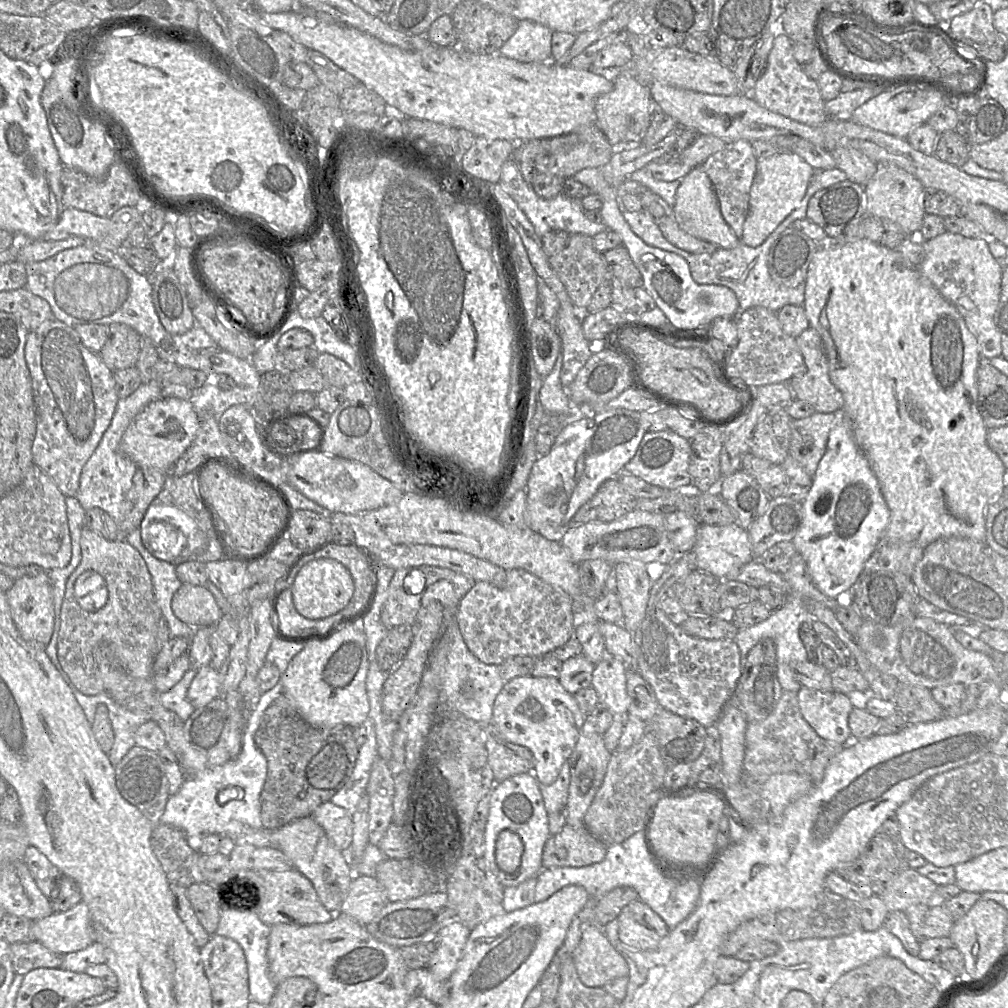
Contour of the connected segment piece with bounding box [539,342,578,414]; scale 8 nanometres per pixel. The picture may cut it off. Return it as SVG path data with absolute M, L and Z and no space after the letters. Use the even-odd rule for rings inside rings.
M562 342L559 353L552 371L544 378L539 392L540 402L548 414L573 414L578 411L568 396L567 390L562 386L560 373L562 369Z

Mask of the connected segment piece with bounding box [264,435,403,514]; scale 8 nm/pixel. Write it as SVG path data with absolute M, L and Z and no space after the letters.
M264 436L264 447L282 459L288 459L290 470L288 483L296 490L323 508L338 513L354 514L375 510L397 503L403 493L390 481L380 476L369 466L350 459L323 452L306 452L284 456L276 453Z

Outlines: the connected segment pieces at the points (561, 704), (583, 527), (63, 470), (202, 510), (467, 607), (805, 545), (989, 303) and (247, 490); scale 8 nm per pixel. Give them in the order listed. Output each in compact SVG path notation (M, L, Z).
M522 676L506 682L495 699L492 721L508 741L524 746L532 752L535 759L533 774L540 785L551 785L557 779L563 764L570 758L586 722L586 715L573 695L565 690L557 678Z
M635 509L610 522L590 521L572 524L560 543L577 565L585 560L602 559L613 566L633 560L644 564L658 562L663 566L668 566L678 554L668 538L665 515Z
M57 319L45 321L36 330L28 332L24 356L31 376L36 415L33 463L51 477L65 497L75 497L83 466L109 427L119 400L113 372L103 363L99 353L94 353L83 345L73 327Z
M190 473L180 477L166 476L162 490L146 510L139 529L146 549L154 557L173 565L185 561L207 563L222 559L207 509L197 494L195 480Z
M523 569L506 570L506 576L504 588L486 581L475 581L457 606L457 625L466 646L474 656L489 665L501 665L517 656L542 657L574 636L573 600L568 594Z
M843 408L834 415L835 426L802 502L802 521L791 542L806 561L816 588L830 598L844 600L877 548L889 524L890 510L876 476L855 443Z
M945 231L934 239L924 241L923 246L925 258L916 267L919 273L929 280L940 295L957 309L968 330L976 338L980 356L985 360L1001 356L1001 337L995 325L994 314L999 303L1003 268L992 256L988 243L983 239L970 239Z
M217 464L209 465L202 472L200 490L226 523L227 532L226 526L220 524L225 543L229 546L233 545L239 555L250 556L257 553L268 539L283 527L286 509L274 492L239 480Z

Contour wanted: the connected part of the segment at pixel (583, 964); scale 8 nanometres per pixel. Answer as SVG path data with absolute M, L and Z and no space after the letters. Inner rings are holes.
M594 922L585 926L572 955L578 976L587 987L603 987L611 980L628 977L627 962Z

